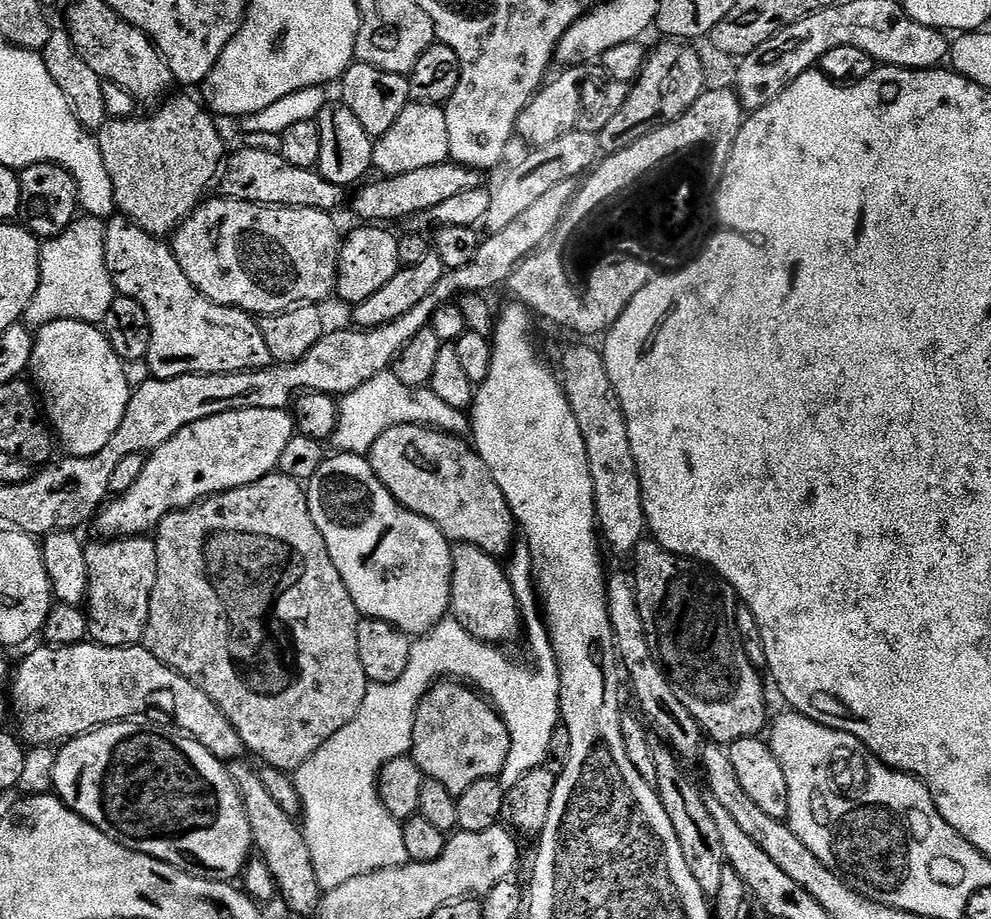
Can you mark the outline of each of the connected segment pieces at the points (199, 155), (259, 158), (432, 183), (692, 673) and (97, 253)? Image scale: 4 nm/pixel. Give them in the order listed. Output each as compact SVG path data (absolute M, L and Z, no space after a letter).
M174 96L165 99L153 116L140 116L137 120L112 118L98 132L102 162L106 162L106 174L110 174L110 182L114 182L117 209L142 230L157 238L171 237L185 218L200 207L209 195L208 187L211 186L216 171L219 168L221 171L226 160L224 140L216 129L217 121L213 113L199 99L196 101L188 96Z
M245 146L241 152L231 153L226 164L228 180L237 188L239 195L251 204L265 204L279 208L309 208L331 213L344 200L343 187L326 182L319 171L311 168L290 166L279 151L271 148L253 148Z
M445 162L438 166L424 166L422 170L414 170L410 174L400 174L391 178L376 178L373 184L365 183L359 189L352 208L361 216L364 222L388 222L384 220L399 220L404 222L409 217L428 211L450 198L457 197L475 188L484 188L485 173L467 168L461 164Z
M651 538L641 540L634 559L636 601L642 614L646 638L654 658L668 676L674 694L678 694L678 702L690 710L692 717L699 722L703 735L718 745L727 746L747 736L759 737L763 728L765 731L770 715L764 705L764 684L756 673L759 672L757 665L750 662L738 634L736 591L705 565L676 556Z
M84 214L73 220L62 234L41 243L40 280L34 298L30 298L28 309L24 311L22 320L25 325L36 330L43 324L59 320L103 325L106 310L110 310L110 302L118 295L106 266L105 227L103 219Z

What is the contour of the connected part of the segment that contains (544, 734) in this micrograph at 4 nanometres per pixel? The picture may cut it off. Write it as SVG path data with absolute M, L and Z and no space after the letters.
M525 611L522 616L522 624L523 627L526 629L526 636L528 632L528 644L530 647L532 647L532 652L534 655L536 655L536 665L531 668L528 664L515 664L514 661L511 660L510 657L507 656L505 649L503 647L497 646L495 644L487 644L486 642L482 642L478 638L474 638L470 635L470 633L464 629L463 626L460 625L457 620L451 619L451 618L445 618L440 621L440 623L435 624L433 628L431 628L428 633L425 634L425 636L417 636L415 639L412 640L412 649L410 650L410 662L406 666L406 671L403 672L402 678L398 678L398 682L394 682L393 684L372 684L371 687L368 689L368 693L366 694L366 698L362 702L362 710L358 710L358 714L353 718L353 720L347 724L346 726L342 726L342 730L338 730L338 734L334 734L334 738L330 738L326 742L322 742L322 746L318 751L314 753L313 756L308 759L307 762L305 762L301 768L297 768L294 773L294 783L296 787L296 792L298 795L300 795L300 806L302 809L302 831L304 834L304 838L306 840L306 846L308 847L308 850L310 852L310 858L312 859L312 865L314 866L314 874L318 878L318 882L320 883L321 889L327 890L329 888L337 888L338 886L342 886L342 882L350 882L350 878L358 878L362 874L370 874L371 872L377 872L378 870L382 870L383 868L400 868L403 864L409 863L408 855L406 854L406 846L402 846L402 824L401 821L395 820L390 813L386 810L386 806L382 802L382 798L380 797L380 793L378 791L378 785L380 783L380 771L383 770L383 768L389 764L394 758L398 758L399 756L407 756L409 753L411 753L412 750L412 731L414 730L414 722L416 721L416 711L418 710L418 706L422 702L422 698L424 695L427 694L428 691L431 690L433 684L443 681L445 678L451 678L453 681L456 682L463 682L473 688L476 689L477 692L483 694L487 699L490 701L493 708L496 709L497 714L504 719L504 722L506 724L506 730L510 734L510 742L512 745L510 746L510 754L506 758L506 766L504 767L503 772L500 773L498 779L500 781L500 785L503 786L504 789L507 790L510 786L514 786L514 782L518 782L518 778L522 778L522 774L530 774L530 770L534 770L535 768L541 767L545 763L545 760L547 758L547 747L550 744L550 738L553 737L554 732L556 730L557 725L561 723L560 719L560 667L556 665L556 655L554 654L554 650L552 649L552 641L548 638L548 629L542 619L541 613L539 611L536 612L528 612Z

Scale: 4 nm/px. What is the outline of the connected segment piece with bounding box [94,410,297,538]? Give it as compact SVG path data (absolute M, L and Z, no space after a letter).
M230 410L226 414L214 414L214 418L202 418L202 422L194 422L190 426L178 430L178 434L174 434L174 438L170 438L170 442L162 442L162 446L155 448L145 459L144 469L142 475L138 477L138 482L134 482L134 486L130 486L130 490L121 492L115 498L109 499L101 507L95 517L94 524L100 527L101 537L104 538L123 538L151 533L159 525L160 521L171 512L177 512L180 508L189 508L190 505L197 504L199 500L204 500L207 496L217 496L220 492L229 492L235 488L250 486L262 478L273 475L280 467L282 453L286 451L290 438L295 435L297 435L296 422L293 413L288 410Z

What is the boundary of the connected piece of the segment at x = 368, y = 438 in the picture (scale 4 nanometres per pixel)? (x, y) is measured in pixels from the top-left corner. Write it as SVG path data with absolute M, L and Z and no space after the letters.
M390 370L370 378L358 390L339 397L340 413L336 423L336 432L330 441L337 453L348 452L351 456L367 457L372 451L374 442L382 438L386 430L403 424L421 424L423 428L437 428L440 432L451 432L461 438L470 432L470 420L461 409L447 405L434 394L431 387L415 388L398 382Z

